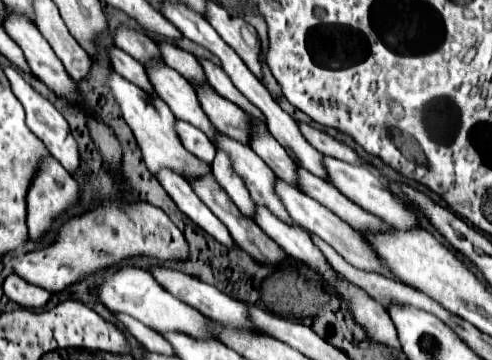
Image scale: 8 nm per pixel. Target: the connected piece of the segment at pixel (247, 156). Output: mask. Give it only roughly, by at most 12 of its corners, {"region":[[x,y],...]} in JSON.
{"region":[[223,133],[217,145],[231,155],[251,199],[283,223],[289,219],[275,191],[277,177],[251,151]]}

